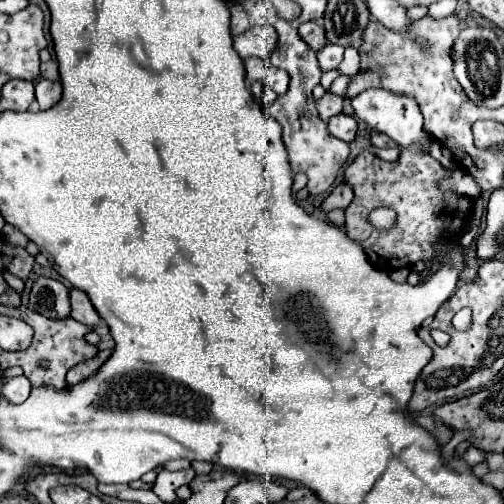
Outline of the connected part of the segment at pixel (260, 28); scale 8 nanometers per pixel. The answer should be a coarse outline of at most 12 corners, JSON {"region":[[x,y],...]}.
{"region":[[271,25],[235,37],[241,59],[269,57],[277,45]]}

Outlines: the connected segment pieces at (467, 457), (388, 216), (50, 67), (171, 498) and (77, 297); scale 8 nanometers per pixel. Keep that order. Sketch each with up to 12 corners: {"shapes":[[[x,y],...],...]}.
{"shapes":[[[469,447],[461,457],[469,467],[485,459],[477,447]],[[373,209],[369,223],[379,231],[391,231],[395,217],[389,209]],[[41,63],[41,77],[59,81],[57,63]],[[161,469],[153,483],[155,495],[175,503],[175,489],[189,485],[195,471]],[[71,289],[71,317],[83,325],[97,325],[87,293]]]}

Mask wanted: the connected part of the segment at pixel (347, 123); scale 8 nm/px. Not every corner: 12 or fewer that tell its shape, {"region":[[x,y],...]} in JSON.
{"region":[[349,115],[329,119],[329,133],[351,143],[357,121]]}

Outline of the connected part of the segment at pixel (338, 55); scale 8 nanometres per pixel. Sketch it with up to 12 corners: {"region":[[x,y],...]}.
{"region":[[325,45],[317,53],[323,71],[337,69],[343,61],[343,47]]}

